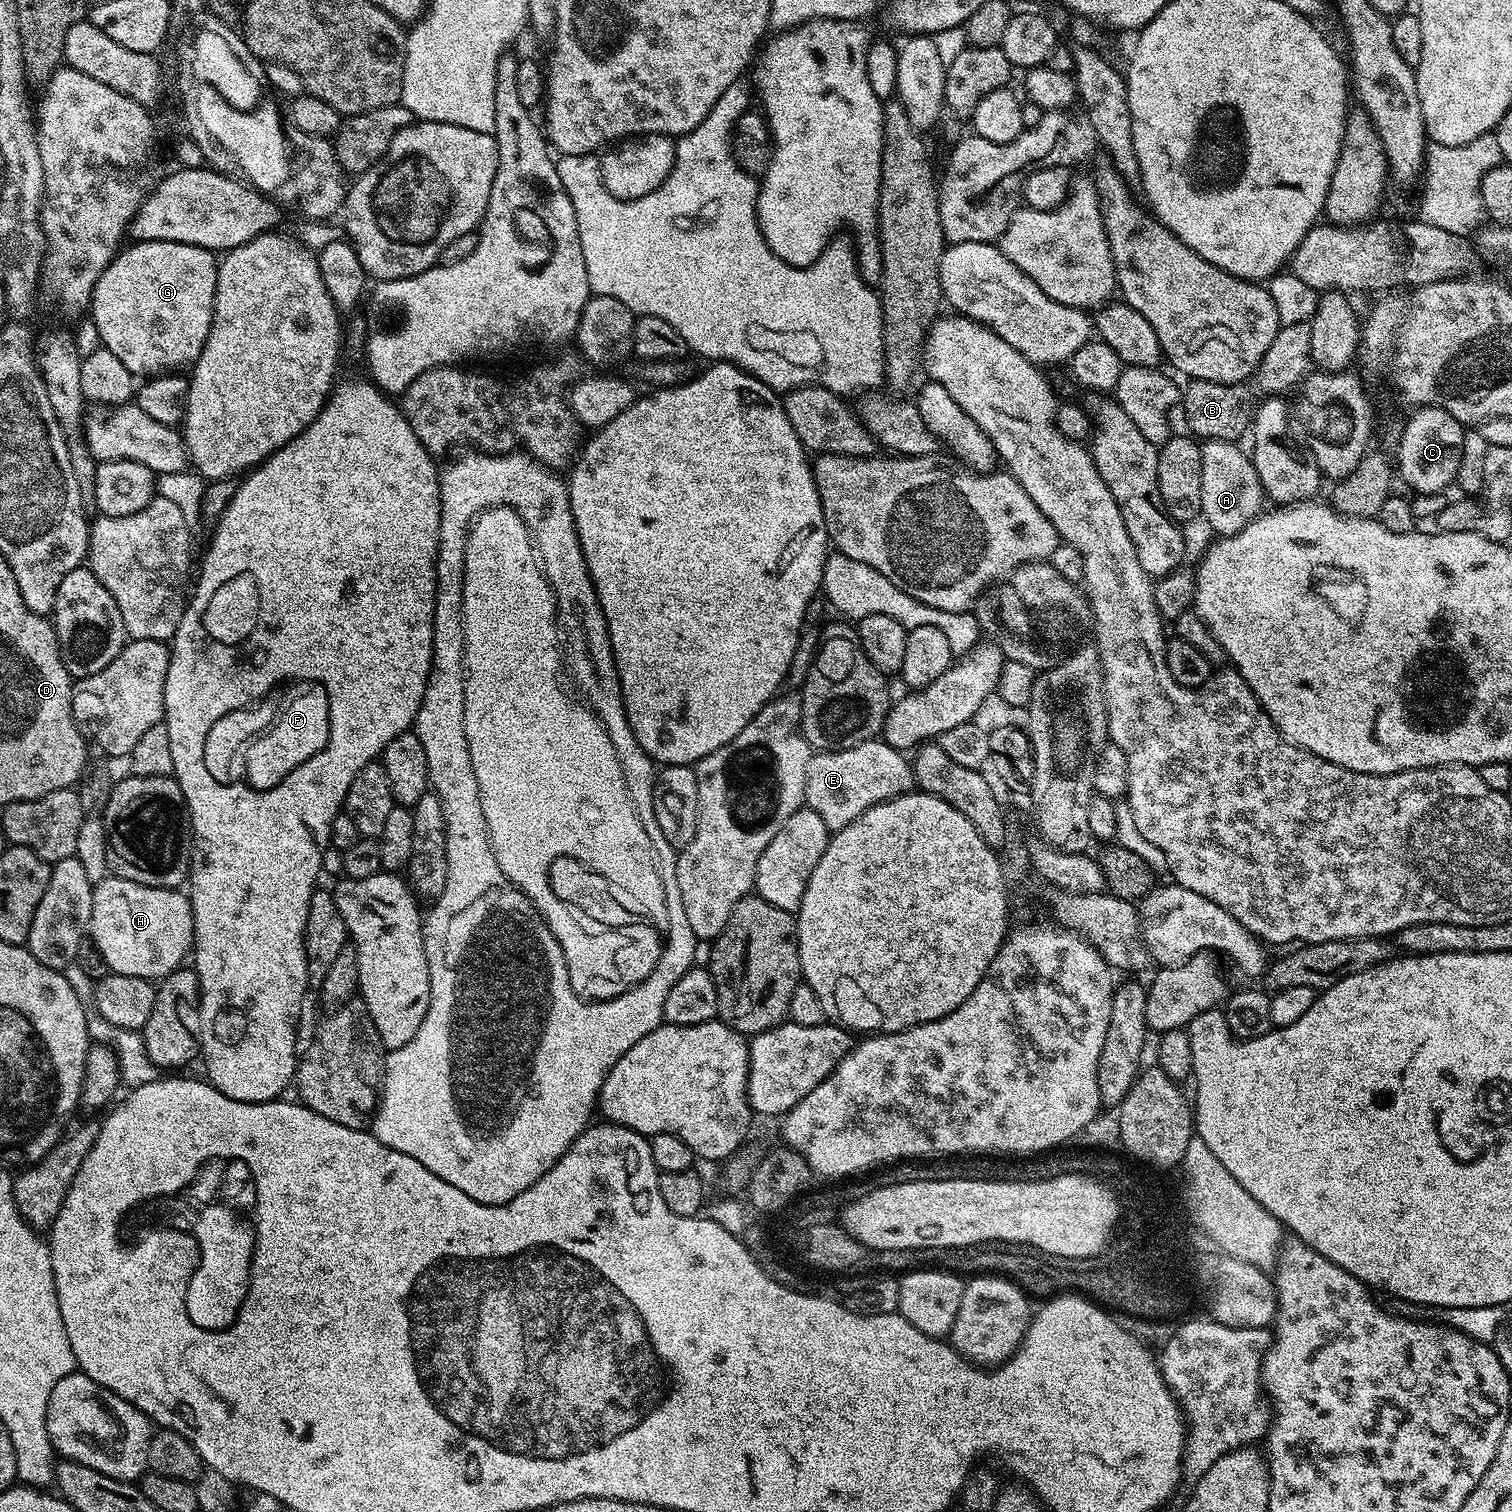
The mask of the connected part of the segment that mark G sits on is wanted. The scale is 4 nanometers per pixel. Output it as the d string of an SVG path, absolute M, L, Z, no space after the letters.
M145 240L129 243L116 253L110 266L106 266L92 288L90 319L96 323L100 344L113 351L136 378L151 378L191 369L198 354L202 354L202 346L206 346L206 338L210 334L217 267L217 257L209 249L193 244Z

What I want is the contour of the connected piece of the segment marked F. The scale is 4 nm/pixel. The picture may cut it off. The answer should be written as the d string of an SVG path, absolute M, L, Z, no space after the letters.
M297 680L289 683L284 690L281 696L273 695L247 708L239 708L226 714L210 730L208 740L204 743L204 765L215 780L236 782L241 776L244 779L241 781L247 787L261 790L272 788L298 766L302 766L302 762L314 758L314 754L323 750L330 734L330 702L326 686L322 686L316 680Z

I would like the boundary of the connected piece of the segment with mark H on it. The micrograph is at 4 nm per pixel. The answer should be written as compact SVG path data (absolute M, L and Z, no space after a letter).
M106 874L92 885L92 905L88 932L92 945L102 954L109 973L130 974L134 978L146 978L159 982L185 963L184 955L193 951L192 901L183 891L175 888L155 888L138 882L130 882L115 874Z

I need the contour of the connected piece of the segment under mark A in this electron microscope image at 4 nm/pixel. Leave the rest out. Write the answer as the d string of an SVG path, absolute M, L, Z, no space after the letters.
M1206 440L1200 444L1202 454L1202 510L1200 516L1216 531L1217 537L1232 536L1247 526L1255 516L1259 516L1266 504L1264 487L1258 478L1258 470L1254 470L1252 457L1247 451L1240 449L1239 443L1231 440Z

